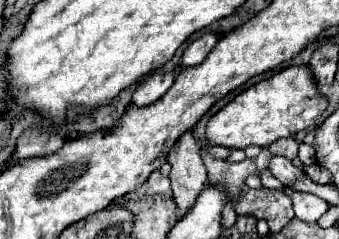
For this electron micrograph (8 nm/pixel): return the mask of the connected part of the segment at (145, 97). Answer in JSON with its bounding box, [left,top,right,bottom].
[134,73,174,107]

